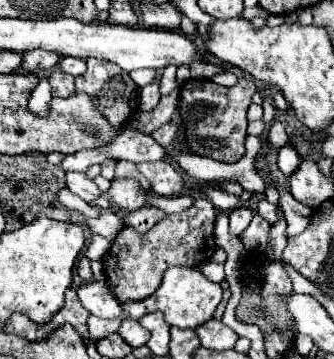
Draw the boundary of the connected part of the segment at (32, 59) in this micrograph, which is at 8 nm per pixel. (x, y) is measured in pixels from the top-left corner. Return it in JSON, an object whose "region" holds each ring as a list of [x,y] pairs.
{"region":[[[33,50],[23,54],[21,70],[23,72],[33,72],[33,74],[45,74],[53,66],[57,66],[59,56],[55,52],[45,52],[45,50]]]}

